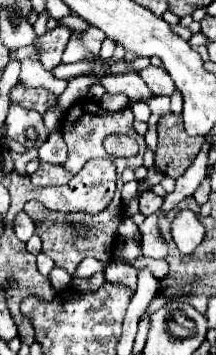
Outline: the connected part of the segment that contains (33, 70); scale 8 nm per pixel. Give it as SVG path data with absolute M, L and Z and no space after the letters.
M24 60L22 62L22 72L20 72L20 82L28 88L34 86L44 86L52 90L56 96L60 96L66 88L66 80L58 80L52 72L46 72L44 66L38 60Z

